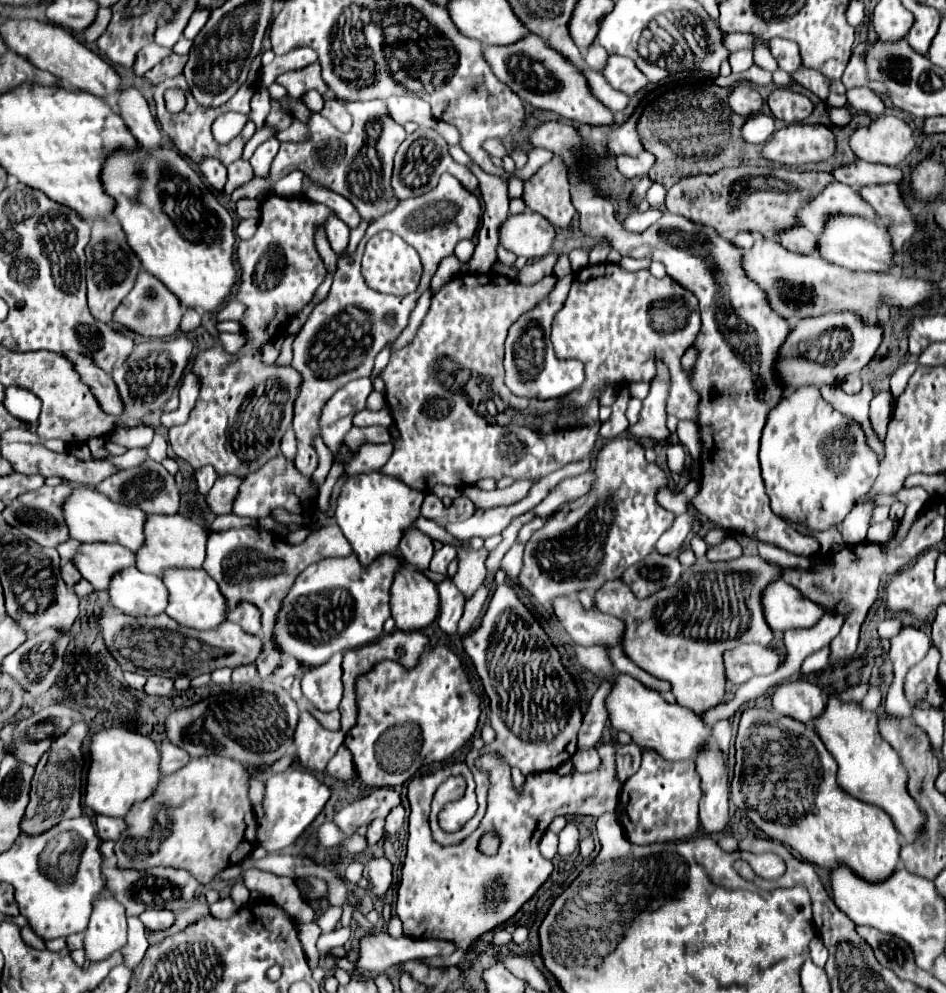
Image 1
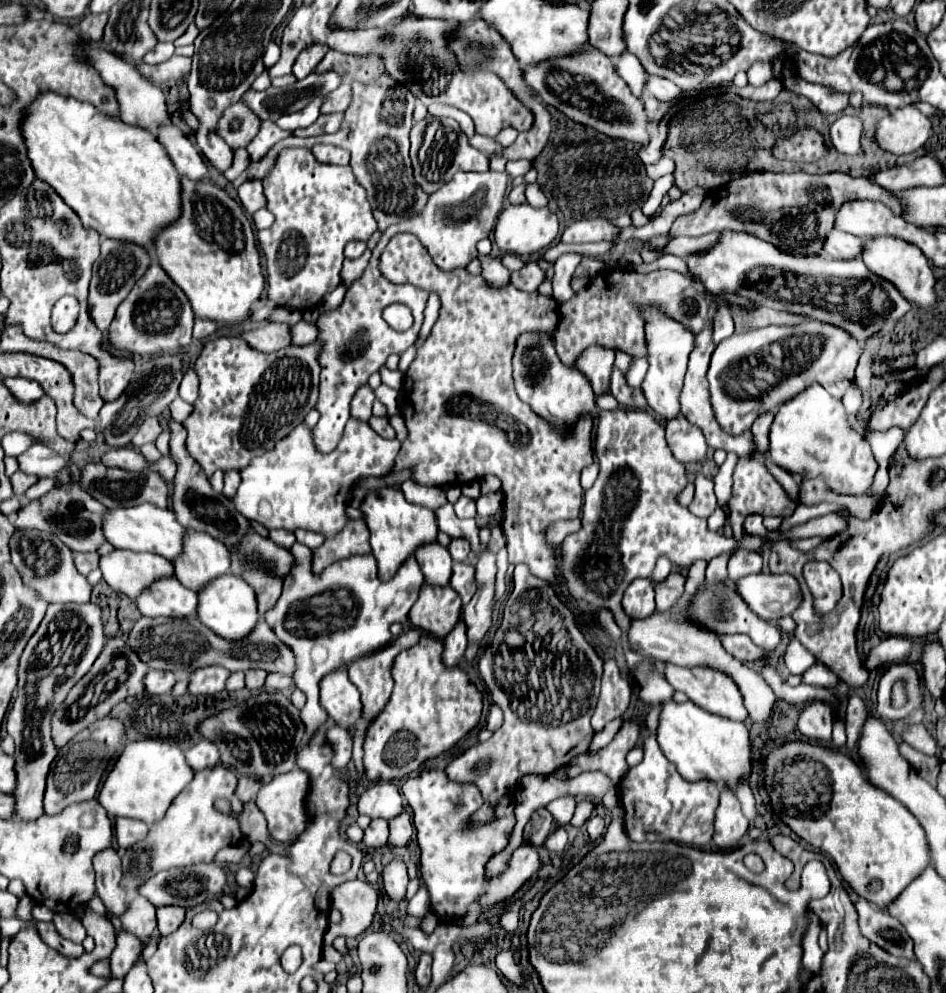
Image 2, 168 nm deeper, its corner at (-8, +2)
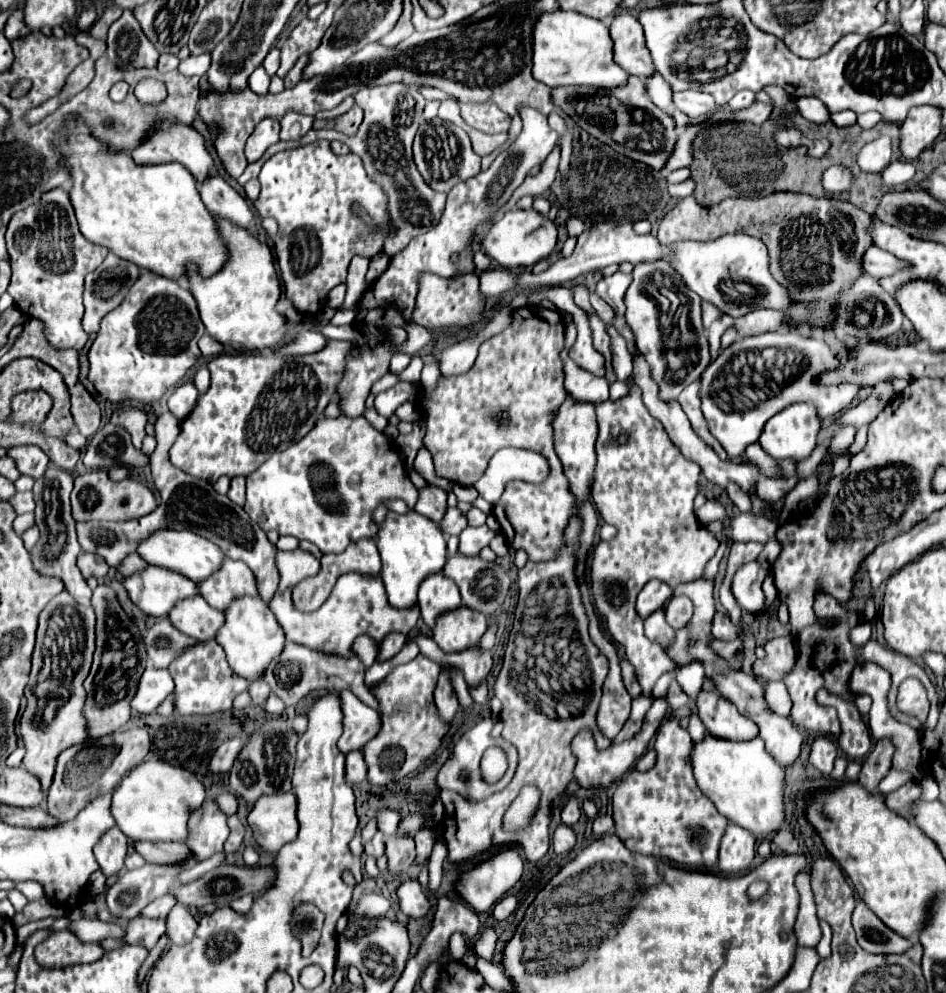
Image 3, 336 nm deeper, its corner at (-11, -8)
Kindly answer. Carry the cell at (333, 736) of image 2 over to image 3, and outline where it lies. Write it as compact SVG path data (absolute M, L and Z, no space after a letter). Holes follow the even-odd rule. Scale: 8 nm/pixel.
M351 751L347 755L347 763L345 763L345 777L349 783L361 783L367 775L367 765L363 761L363 753L361 751Z

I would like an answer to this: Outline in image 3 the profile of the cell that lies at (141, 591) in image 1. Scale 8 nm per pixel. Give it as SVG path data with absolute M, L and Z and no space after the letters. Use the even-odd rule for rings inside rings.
M189 597L189 601L181 601L181 605L171 609L167 617L177 625L177 629L199 641L211 641L223 625L223 613L209 607L203 597Z

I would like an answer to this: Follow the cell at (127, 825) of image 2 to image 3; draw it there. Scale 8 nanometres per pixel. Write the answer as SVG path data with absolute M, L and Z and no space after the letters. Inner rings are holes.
M133 841L133 849L147 861L147 863L155 863L155 865L173 865L179 859L183 859L183 855L187 857L187 849L181 847L179 843L173 841Z

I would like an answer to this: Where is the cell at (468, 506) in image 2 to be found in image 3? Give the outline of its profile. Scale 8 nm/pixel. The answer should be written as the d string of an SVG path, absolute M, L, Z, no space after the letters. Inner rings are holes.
M449 507L445 519L441 521L441 529L443 529L445 535L459 535L467 525L469 523L467 523L465 513L461 509L457 509L457 507Z

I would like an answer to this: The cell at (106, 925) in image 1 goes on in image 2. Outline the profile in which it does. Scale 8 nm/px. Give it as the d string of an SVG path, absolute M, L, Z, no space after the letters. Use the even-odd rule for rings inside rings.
M114 847L102 849L94 855L94 871L96 871L96 891L102 897L108 911L122 915L126 911L126 891L120 887L122 879L122 861Z

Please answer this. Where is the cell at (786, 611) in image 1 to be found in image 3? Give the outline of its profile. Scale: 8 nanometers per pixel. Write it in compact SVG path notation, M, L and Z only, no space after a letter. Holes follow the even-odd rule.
M753 561L753 563L739 567L739 571L735 573L731 591L737 603L741 605L741 609L745 609L749 615L759 615L765 609L765 595L761 591L759 563Z

